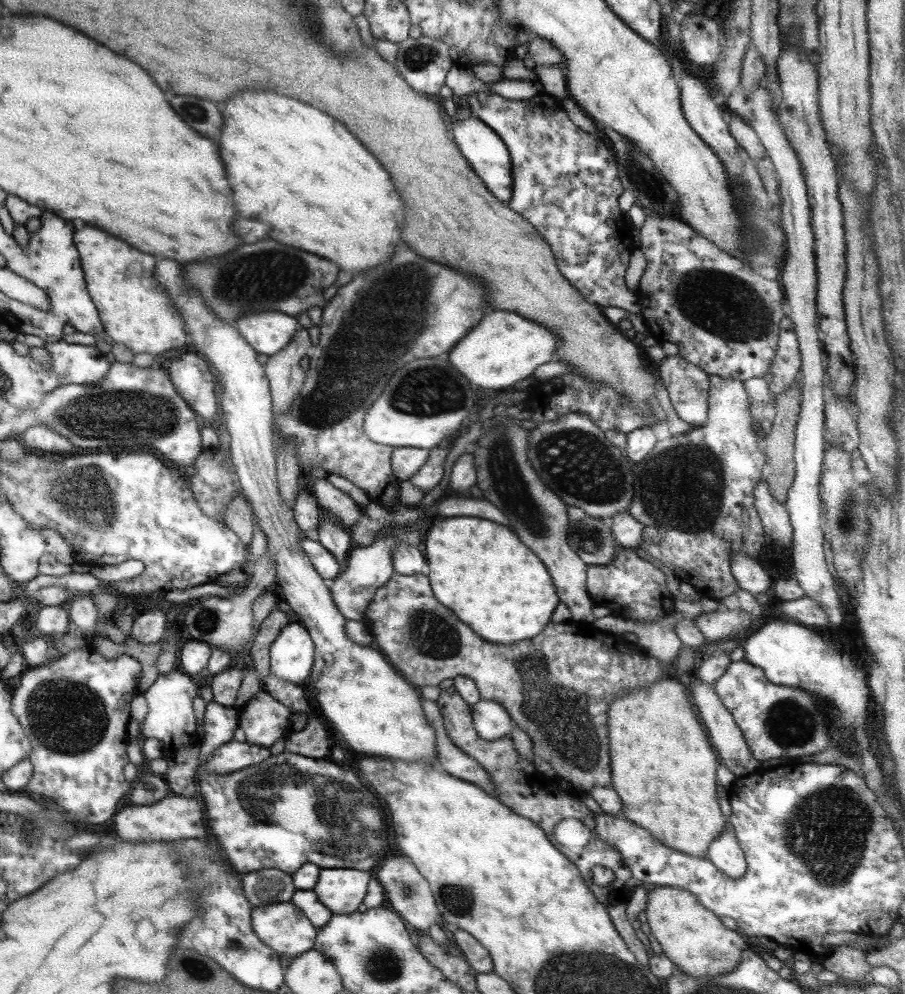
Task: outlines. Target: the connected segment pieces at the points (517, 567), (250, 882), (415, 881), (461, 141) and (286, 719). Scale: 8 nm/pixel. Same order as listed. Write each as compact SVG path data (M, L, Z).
M445 518L423 538L433 596L483 640L512 644L537 636L549 622L559 604L551 578L505 526L481 518Z
M260 868L239 879L242 893L252 907L290 902L296 891L290 875L276 868Z
M387 856L383 864L379 864L377 872L372 872L373 878L379 881L386 906L399 915L408 926L412 926L417 932L427 932L429 926L437 924L444 926L442 916L437 912L433 893L428 882L417 872L417 869L403 856Z
M467 118L451 124L453 142L461 156L467 161L471 170L483 181L485 188L501 203L511 199L511 163L510 156L503 141L478 118Z
M264 690L257 691L242 707L238 713L238 727L245 735L247 744L254 744L268 749L278 738L285 738L292 732L290 729L290 718L292 714L289 708L283 706L279 701L271 698Z

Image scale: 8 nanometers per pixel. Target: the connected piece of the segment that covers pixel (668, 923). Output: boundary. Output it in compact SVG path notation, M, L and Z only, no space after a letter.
M654 887L646 894L643 911L650 934L659 943L662 953L685 975L701 978L725 974L739 962L741 951L747 948L740 932L727 929L689 891Z

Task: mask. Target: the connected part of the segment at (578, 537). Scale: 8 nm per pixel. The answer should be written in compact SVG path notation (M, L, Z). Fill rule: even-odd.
M590 517L569 525L567 545L586 565L605 565L619 549L607 521Z

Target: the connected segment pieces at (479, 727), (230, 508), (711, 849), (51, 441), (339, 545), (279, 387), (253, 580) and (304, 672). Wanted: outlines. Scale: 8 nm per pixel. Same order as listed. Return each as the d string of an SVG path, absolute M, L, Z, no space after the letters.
M480 698L471 705L472 723L481 740L497 740L508 736L514 727L510 716L495 701Z
M235 495L223 510L222 522L232 530L243 545L249 545L252 536L254 516L250 504L243 496Z
M729 826L709 843L706 856L715 868L732 879L740 877L745 872L746 857L743 856L738 839Z
M37 423L22 432L23 444L33 452L59 455L61 452L73 452L75 447L63 436L52 431L44 424Z
M321 510L320 523L316 530L317 543L343 568L348 553L354 547L350 530L325 510Z
M299 327L293 335L293 341L279 352L268 356L263 364L274 414L287 412L292 400L302 390L305 372L299 367L299 360L306 355L307 347L313 344L308 333Z
M265 552L263 557L257 559L248 573L249 579L245 586L239 590L233 590L230 597L207 597L193 604L193 608L185 614L185 630L192 640L232 654L241 650L248 640L253 639L254 617L251 612L251 602L259 596L263 589L269 589L275 585L275 566L269 553Z
M288 622L271 641L268 650L270 674L287 683L300 685L310 676L313 649L306 628L299 622Z

